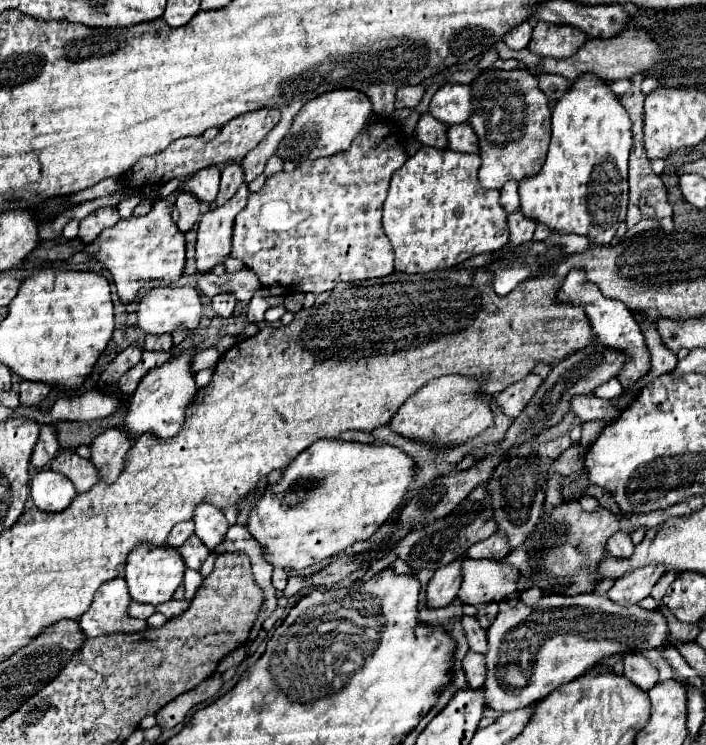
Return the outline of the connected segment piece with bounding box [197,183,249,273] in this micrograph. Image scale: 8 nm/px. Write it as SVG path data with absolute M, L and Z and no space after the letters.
M243 183L233 199L203 213L197 229L197 271L211 271L231 251L231 233L237 213L247 205L249 187Z

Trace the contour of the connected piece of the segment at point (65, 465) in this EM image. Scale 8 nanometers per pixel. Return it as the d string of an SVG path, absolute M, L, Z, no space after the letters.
M61 453L51 461L51 469L69 477L79 493L89 491L97 481L97 467L91 459L81 459L77 453Z

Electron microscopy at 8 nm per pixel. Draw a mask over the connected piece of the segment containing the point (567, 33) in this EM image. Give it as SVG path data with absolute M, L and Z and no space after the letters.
M539 21L535 23L533 37L529 43L529 51L539 57L553 57L553 59L567 59L575 55L581 45L585 45L587 35L577 31L569 25L553 25Z

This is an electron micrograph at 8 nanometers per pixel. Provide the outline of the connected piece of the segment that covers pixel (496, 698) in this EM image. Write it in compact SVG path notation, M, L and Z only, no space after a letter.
M593 593L581 595L547 595L541 597L535 605L525 605L521 599L511 605L511 601L499 601L499 615L491 627L487 627L489 651L485 653L487 661L487 679L485 679L485 699L487 705L495 711L507 713L541 701L557 687L585 675L607 657L643 653L649 649L659 649L667 643L669 621L659 609L621 607L607 597L595 597Z

